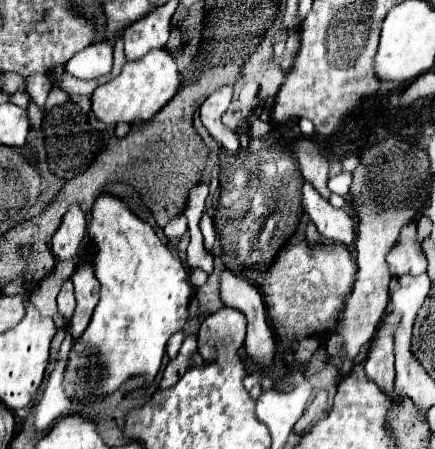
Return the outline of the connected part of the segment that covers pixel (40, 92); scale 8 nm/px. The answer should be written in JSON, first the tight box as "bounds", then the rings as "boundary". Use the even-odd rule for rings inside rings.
{"bounds":[26,74,52,110],"boundary":[[[34,74],[34,76],[28,76],[26,78],[26,92],[30,96],[30,100],[40,108],[44,110],[44,102],[48,98],[48,92],[52,88],[52,82],[48,76],[44,74]]]}

